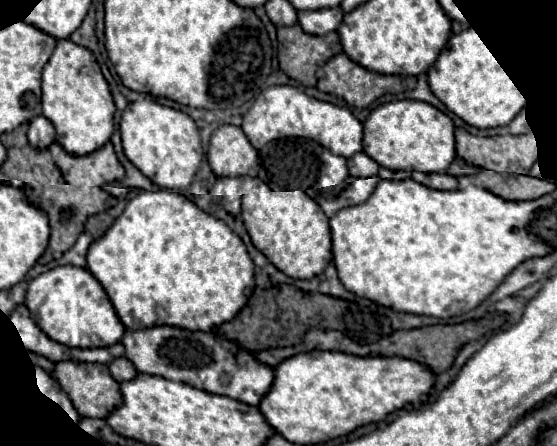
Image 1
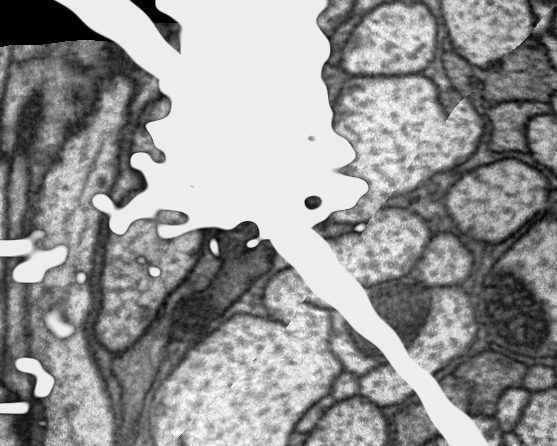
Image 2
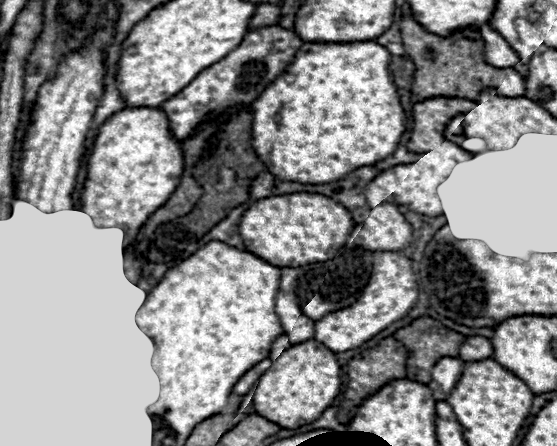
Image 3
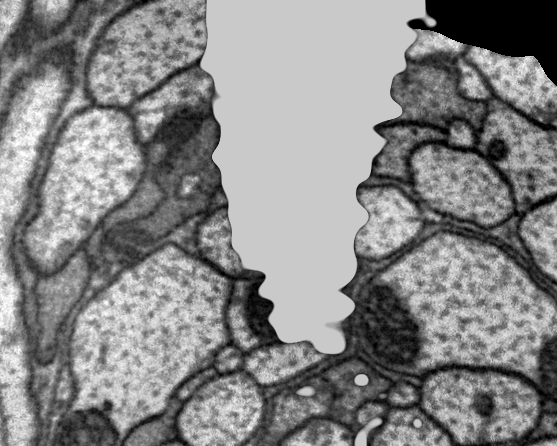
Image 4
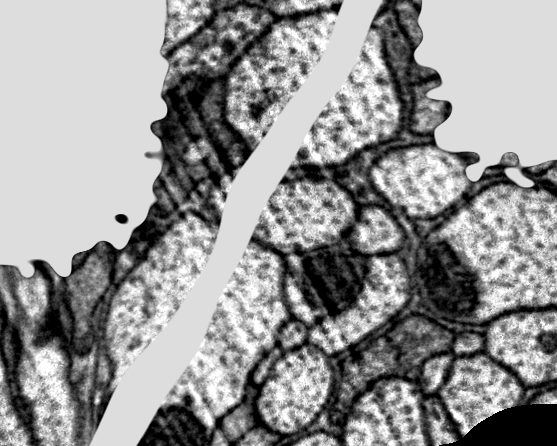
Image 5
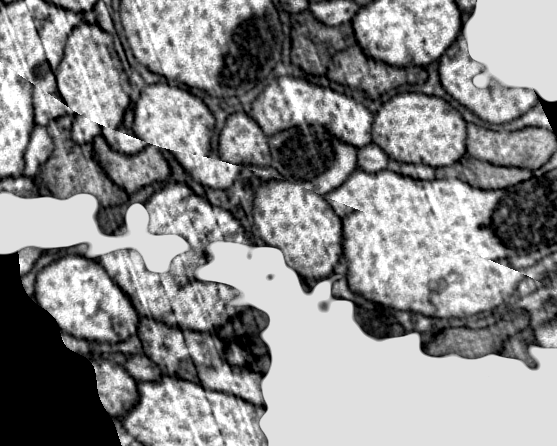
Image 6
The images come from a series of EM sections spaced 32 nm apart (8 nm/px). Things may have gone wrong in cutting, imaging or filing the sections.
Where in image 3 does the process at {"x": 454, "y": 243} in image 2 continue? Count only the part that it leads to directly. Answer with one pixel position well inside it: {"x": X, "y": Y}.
{"x": 386, "y": 229}

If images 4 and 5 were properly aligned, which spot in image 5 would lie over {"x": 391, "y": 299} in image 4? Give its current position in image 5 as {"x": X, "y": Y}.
{"x": 449, "y": 255}

